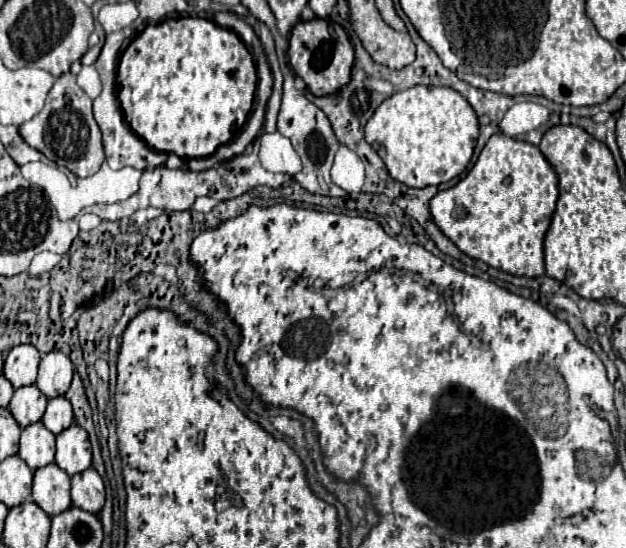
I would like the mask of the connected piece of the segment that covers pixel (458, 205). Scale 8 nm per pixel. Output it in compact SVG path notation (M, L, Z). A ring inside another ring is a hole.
M496 133L488 139L470 173L430 201L440 231L468 257L518 277L544 275L544 235L558 201L558 177L540 149Z

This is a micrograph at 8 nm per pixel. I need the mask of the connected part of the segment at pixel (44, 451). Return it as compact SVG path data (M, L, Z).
M38 421L22 429L18 457L32 469L54 463L54 435Z

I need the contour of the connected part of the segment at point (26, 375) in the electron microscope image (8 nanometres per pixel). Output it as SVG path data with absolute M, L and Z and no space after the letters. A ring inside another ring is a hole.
M32 345L14 347L4 361L4 377L14 389L28 387L36 381L36 371L40 363L40 353Z

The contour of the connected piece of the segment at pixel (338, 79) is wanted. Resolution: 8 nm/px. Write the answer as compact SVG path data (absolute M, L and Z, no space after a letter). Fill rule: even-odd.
M314 19L314 21L298 21L290 33L290 67L294 73L306 83L308 91L316 97L332 95L344 89L350 81L352 65L354 65L354 49L348 41L346 31L332 21Z

